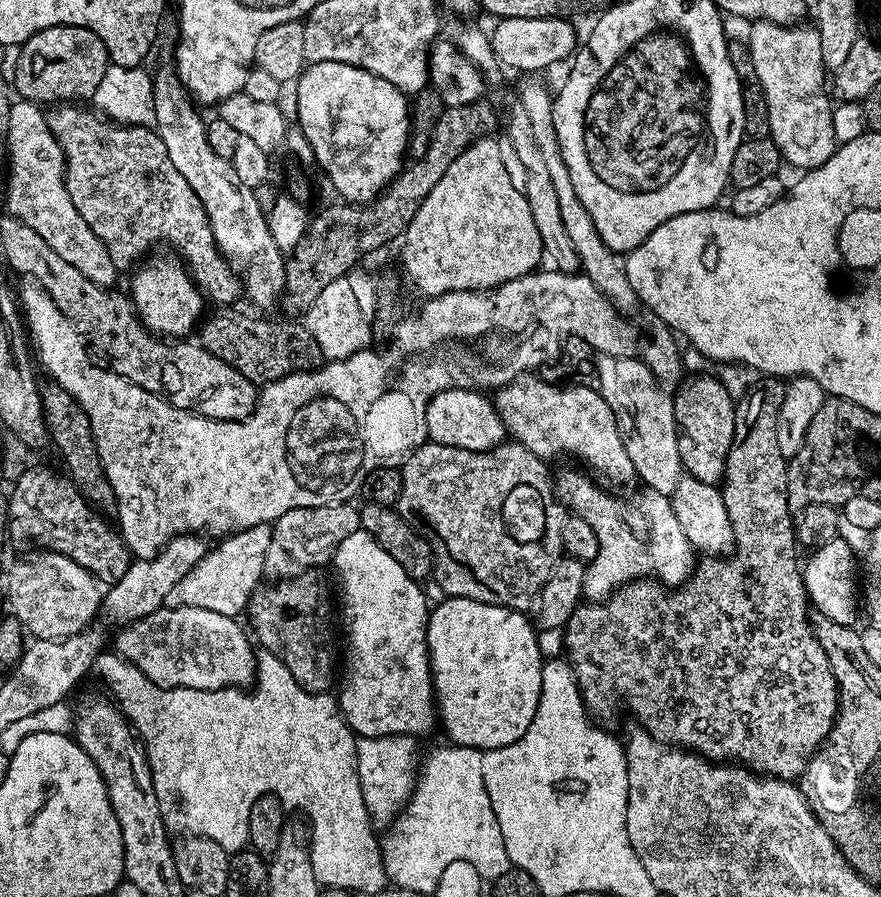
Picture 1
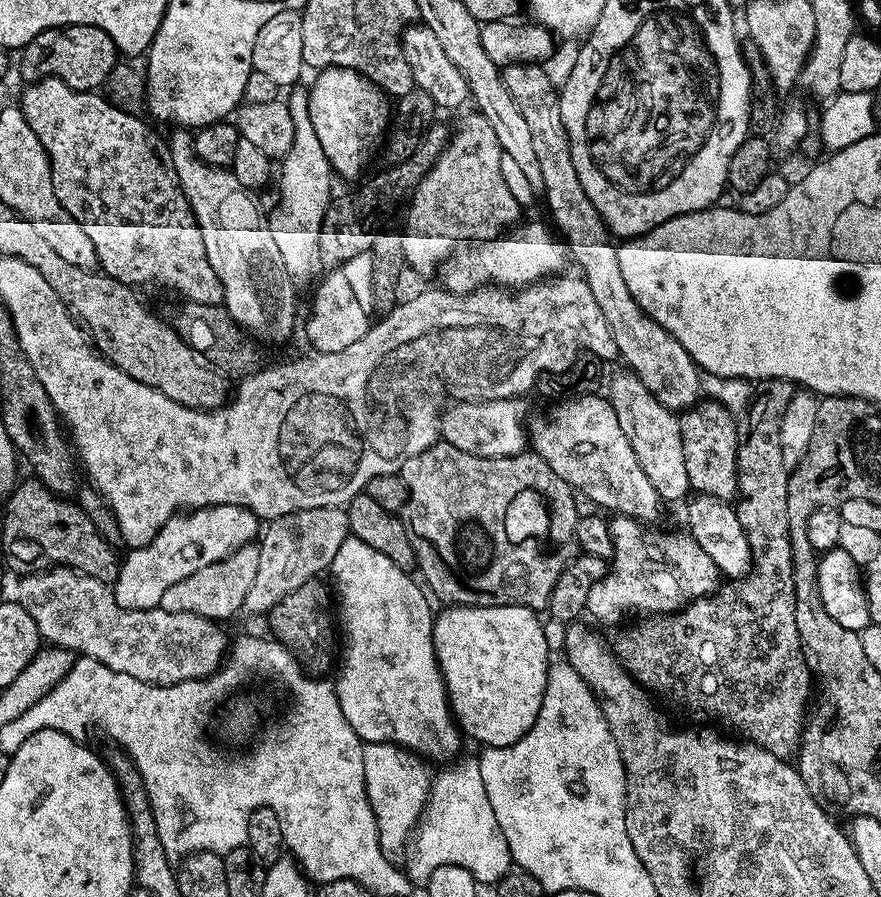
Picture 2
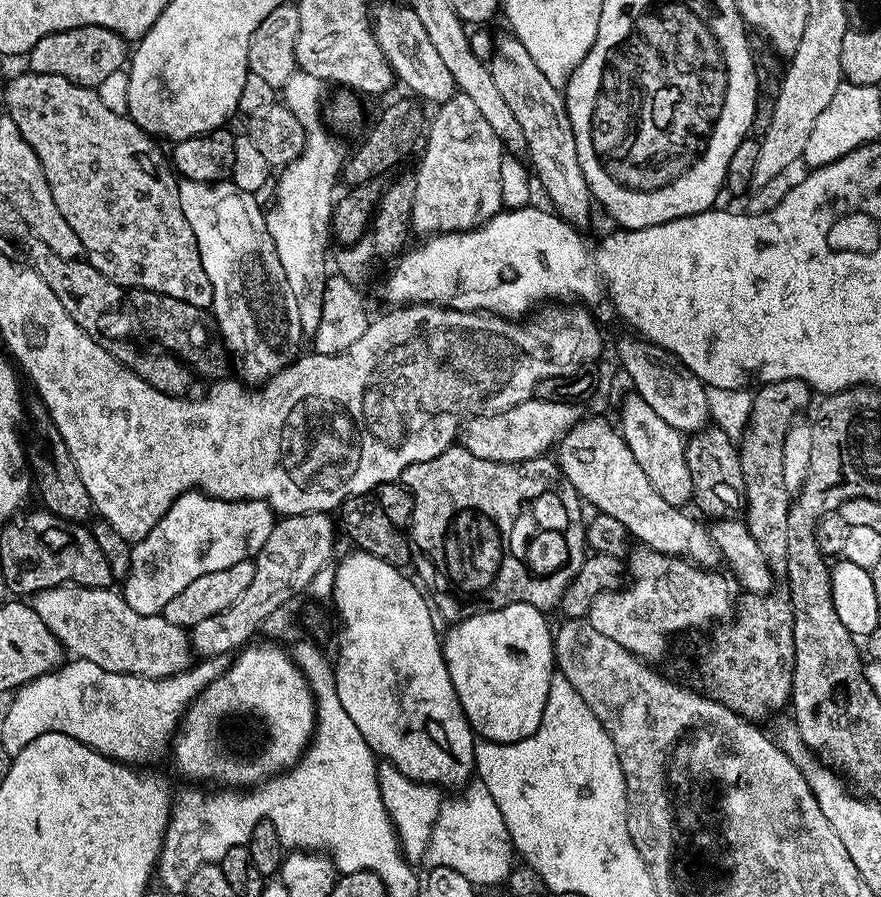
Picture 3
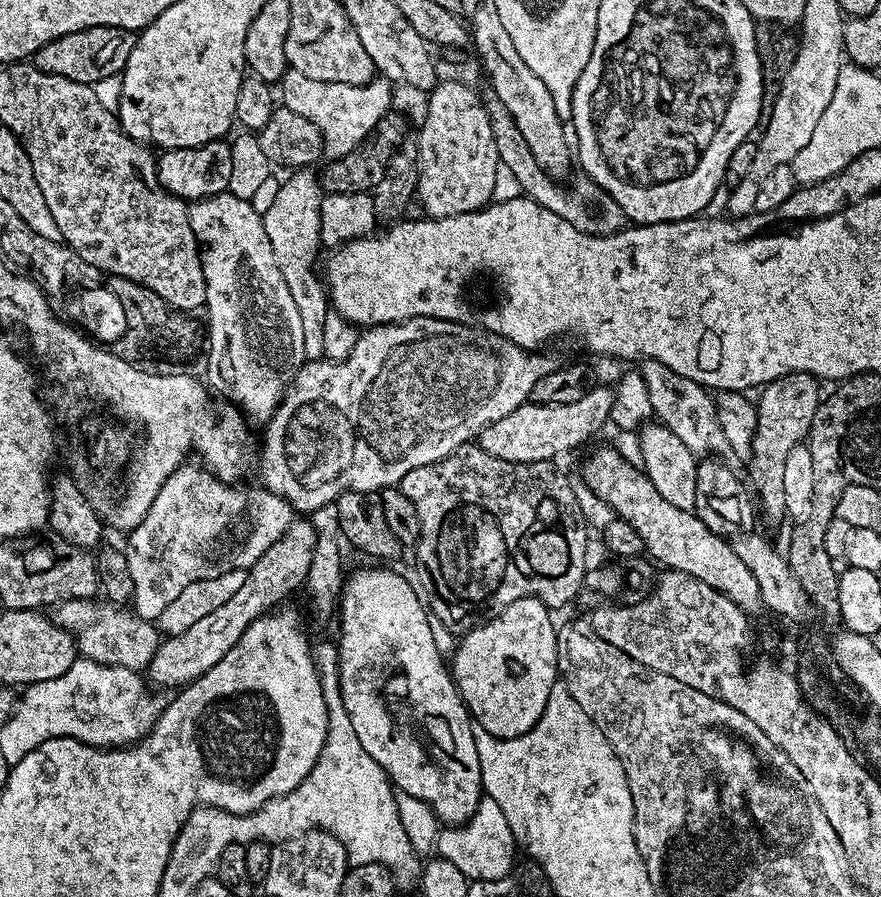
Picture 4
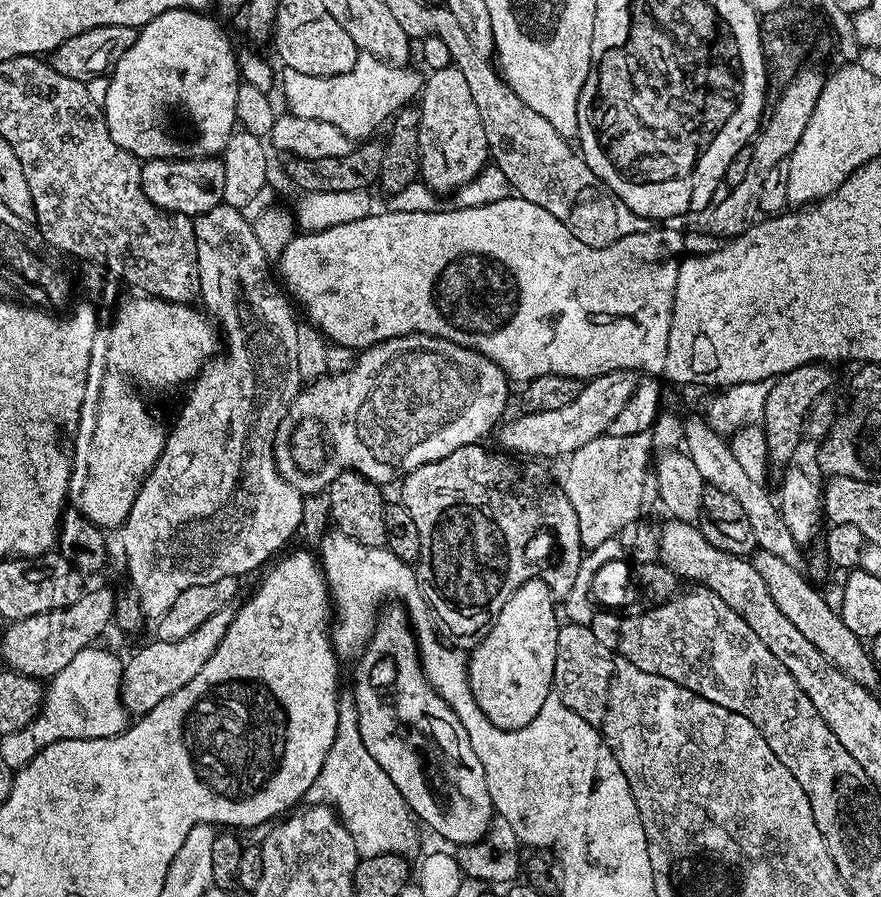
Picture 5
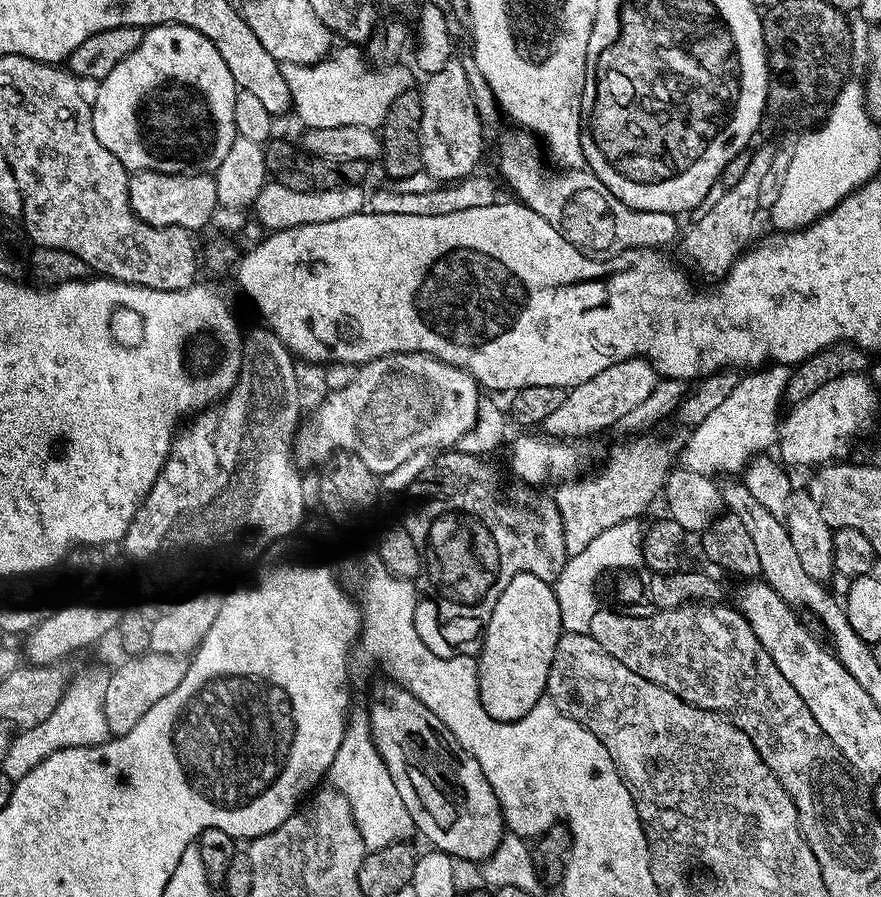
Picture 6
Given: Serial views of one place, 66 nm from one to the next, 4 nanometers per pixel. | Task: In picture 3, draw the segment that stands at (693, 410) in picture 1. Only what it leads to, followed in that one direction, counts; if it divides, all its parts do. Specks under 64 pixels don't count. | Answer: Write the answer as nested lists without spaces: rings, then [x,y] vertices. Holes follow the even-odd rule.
[[[705,426],[691,433],[684,445],[686,466],[690,466],[690,482],[694,504],[711,518],[736,518],[745,511],[744,475],[740,465],[740,449],[721,428]]]

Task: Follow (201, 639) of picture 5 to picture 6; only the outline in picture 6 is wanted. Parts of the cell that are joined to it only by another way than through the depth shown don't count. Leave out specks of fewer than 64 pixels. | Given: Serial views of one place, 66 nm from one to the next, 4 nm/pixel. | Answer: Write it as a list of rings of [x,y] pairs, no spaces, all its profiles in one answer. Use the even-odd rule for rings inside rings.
[[[153,651],[144,656],[129,656],[121,661],[116,669],[108,672],[106,682],[106,726],[113,737],[125,736],[134,730],[134,726],[138,726],[138,718],[142,718],[142,714],[146,714],[154,702],[162,702],[170,690],[175,690],[188,669],[187,659]]]

